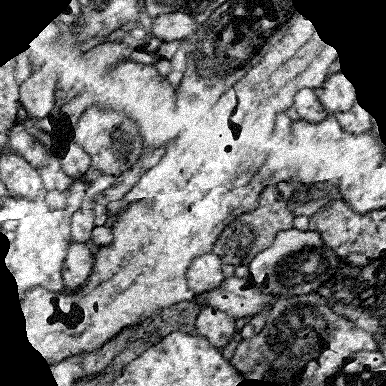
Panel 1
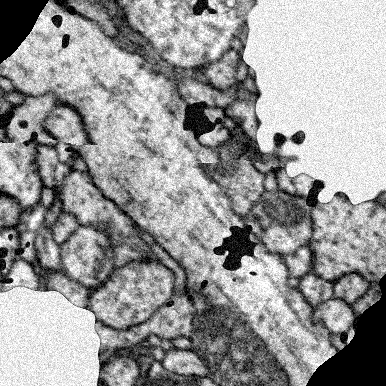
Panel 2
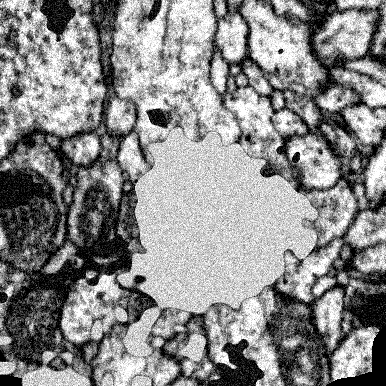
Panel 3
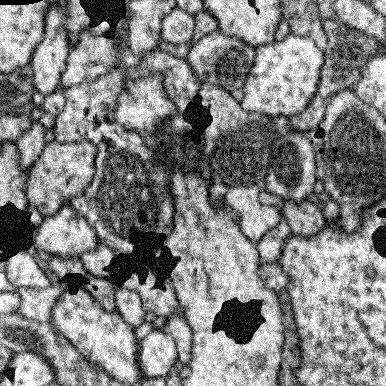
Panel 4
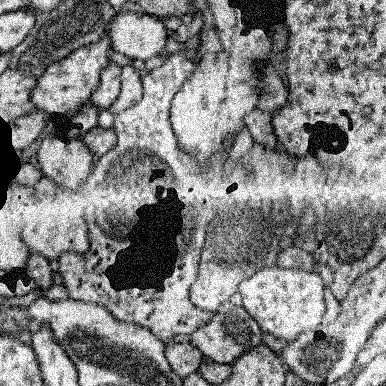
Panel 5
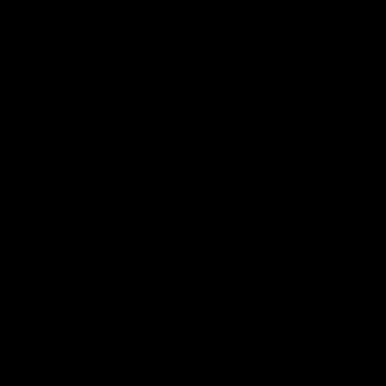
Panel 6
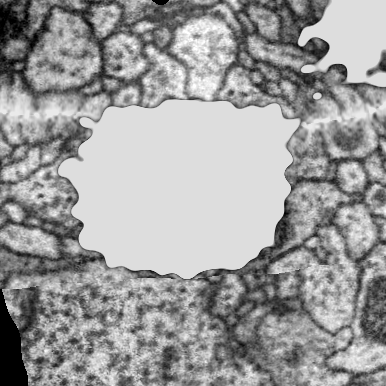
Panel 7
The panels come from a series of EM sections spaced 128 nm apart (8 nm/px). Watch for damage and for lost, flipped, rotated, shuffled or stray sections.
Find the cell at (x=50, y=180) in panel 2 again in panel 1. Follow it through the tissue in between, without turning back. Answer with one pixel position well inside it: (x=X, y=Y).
(x=82, y=220)

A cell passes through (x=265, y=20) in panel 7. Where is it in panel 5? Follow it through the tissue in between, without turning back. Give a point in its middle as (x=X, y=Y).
(x=104, y=353)

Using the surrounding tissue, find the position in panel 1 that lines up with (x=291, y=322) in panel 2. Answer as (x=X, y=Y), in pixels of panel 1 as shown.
(x=294, y=69)

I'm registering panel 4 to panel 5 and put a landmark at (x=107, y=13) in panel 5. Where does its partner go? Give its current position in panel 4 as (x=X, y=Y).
(x=114, y=380)

